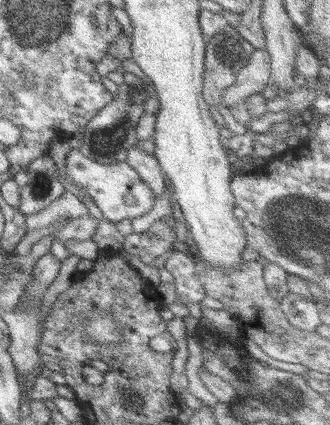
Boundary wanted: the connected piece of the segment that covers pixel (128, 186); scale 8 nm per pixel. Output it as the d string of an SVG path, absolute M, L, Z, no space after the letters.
M71 149L65 158L64 172L76 186L84 188L83 192L88 194L88 197L102 212L102 219L106 222L118 223L124 219L137 218L146 214L154 204L153 192L125 161L100 164L98 161L82 156L78 150Z

